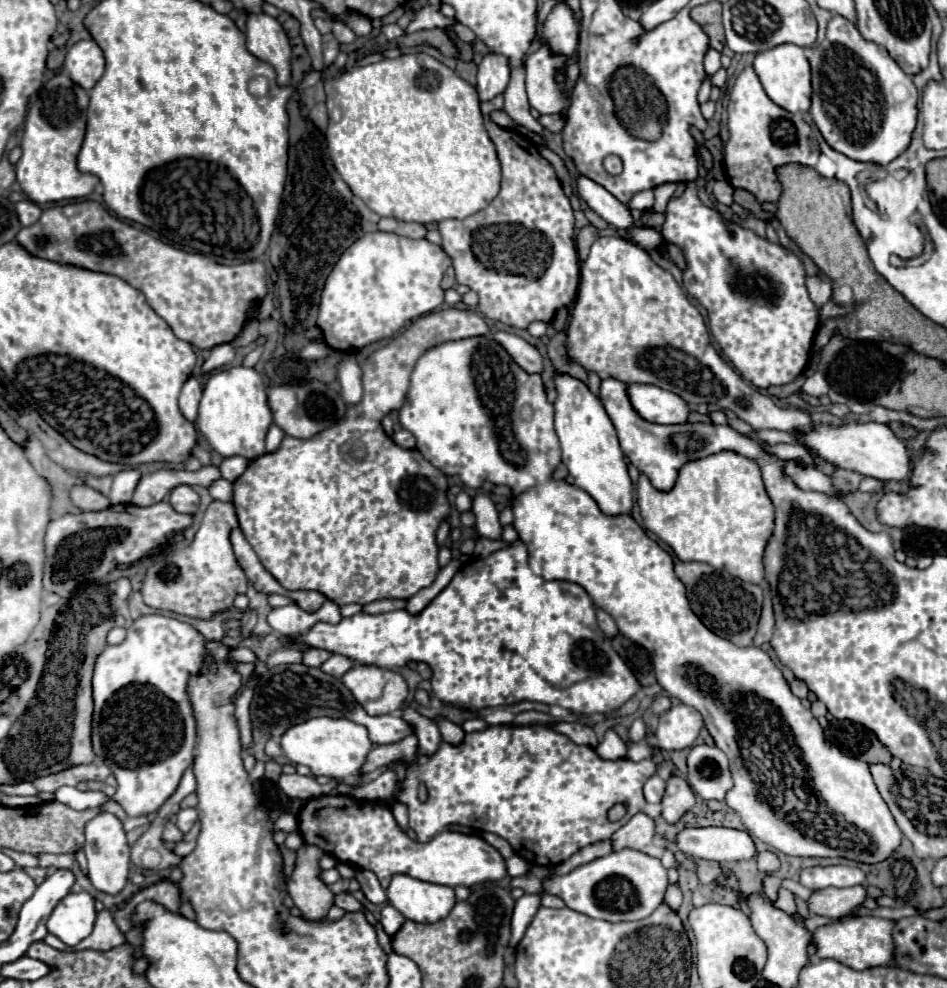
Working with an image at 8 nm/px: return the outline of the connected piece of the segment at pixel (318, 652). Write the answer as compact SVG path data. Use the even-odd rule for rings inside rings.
M311 648L304 653L304 663L309 667L319 668L331 655L332 653L324 649Z

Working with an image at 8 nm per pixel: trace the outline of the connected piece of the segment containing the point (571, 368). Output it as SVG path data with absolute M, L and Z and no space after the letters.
M560 331L556 333L550 343L548 343L548 355L552 359L552 365L558 373L568 373L576 379L582 379L584 383L588 381L588 375L586 375L586 369L580 367L580 363L568 359L568 351L566 351L566 333Z

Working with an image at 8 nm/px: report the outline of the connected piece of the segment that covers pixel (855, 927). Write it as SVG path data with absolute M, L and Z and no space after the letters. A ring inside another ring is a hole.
M846 917L842 921L834 921L814 931L818 957L836 959L858 971L872 967L890 967L894 965L892 929L894 929L894 921L880 917Z

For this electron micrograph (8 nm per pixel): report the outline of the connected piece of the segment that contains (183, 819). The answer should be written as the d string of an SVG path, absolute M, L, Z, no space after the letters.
M192 807L180 809L178 815L176 815L176 825L178 825L178 829L180 829L182 833L188 833L190 827L192 827L196 821L198 821L198 811L192 809Z

